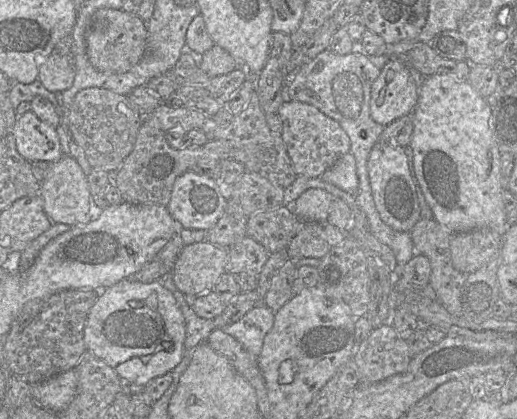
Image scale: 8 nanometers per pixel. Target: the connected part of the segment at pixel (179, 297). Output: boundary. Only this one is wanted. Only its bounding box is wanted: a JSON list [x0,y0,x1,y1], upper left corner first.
[161,273,216,351]

